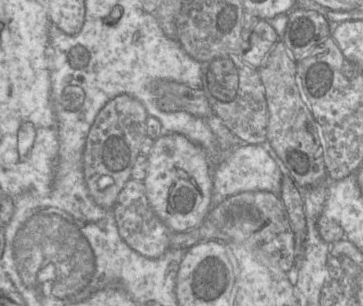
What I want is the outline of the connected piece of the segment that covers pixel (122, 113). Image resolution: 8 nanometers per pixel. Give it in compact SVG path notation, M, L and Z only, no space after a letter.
M127 94L108 101L97 114L86 139L83 174L89 195L98 206L113 208L120 191L130 179L132 167L146 136L147 118L142 103Z

